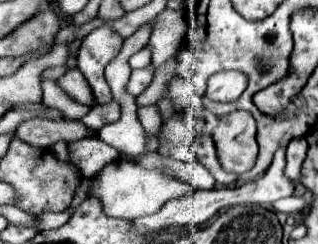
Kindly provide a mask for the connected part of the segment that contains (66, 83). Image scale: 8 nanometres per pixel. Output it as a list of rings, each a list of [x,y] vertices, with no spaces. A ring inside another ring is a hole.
[[[78,67],[68,69],[56,83],[58,83],[58,87],[60,87],[64,93],[68,93],[74,101],[84,103],[84,105],[88,105],[88,107],[94,107],[94,105],[96,105],[96,99],[92,97],[92,89],[90,89],[88,81],[84,79],[84,75],[80,73]]]

